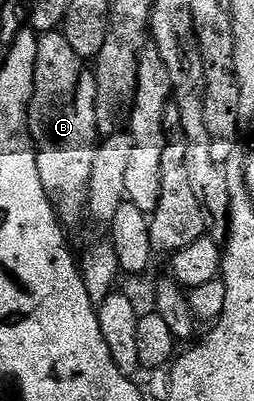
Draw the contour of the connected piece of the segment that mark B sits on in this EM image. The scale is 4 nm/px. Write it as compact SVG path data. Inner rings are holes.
M62 31L44 32L38 37L39 45L37 46L37 62L35 63L35 77L33 78L33 94L31 103L27 106L27 130L31 133L31 139L37 149L35 157L37 158L37 170L41 174L41 182L51 198L51 205L54 206L59 214L59 219L68 229L75 228L82 220L85 220L87 211L87 187L89 186L89 176L93 174L93 158L95 157L95 146L97 143L97 114L95 113L95 73L85 69L84 60L73 51L73 46L65 42Z

